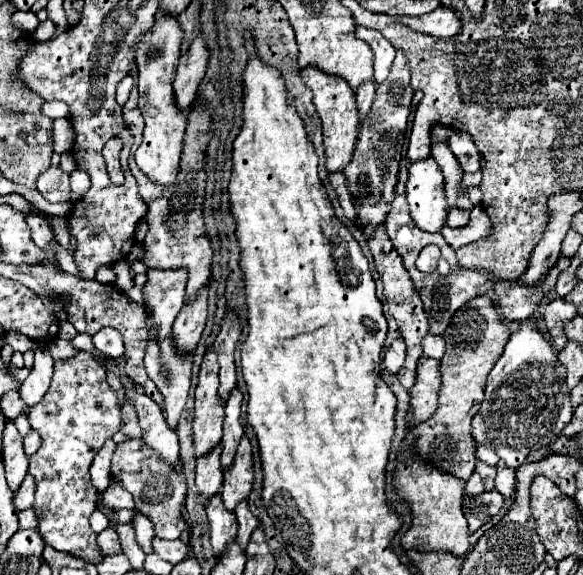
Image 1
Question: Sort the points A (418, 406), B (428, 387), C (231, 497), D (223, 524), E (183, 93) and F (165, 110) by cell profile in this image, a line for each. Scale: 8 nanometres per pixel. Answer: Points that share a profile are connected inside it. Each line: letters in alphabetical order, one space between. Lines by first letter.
A B
C
D
E
F

